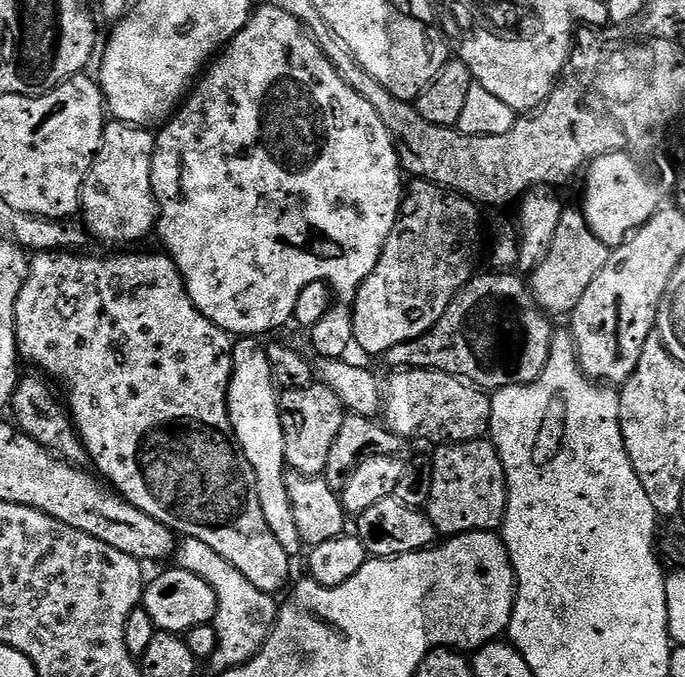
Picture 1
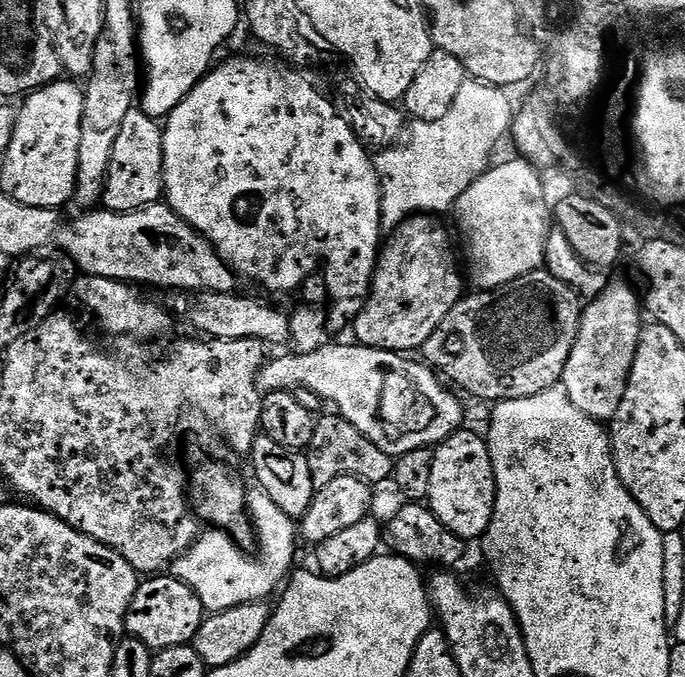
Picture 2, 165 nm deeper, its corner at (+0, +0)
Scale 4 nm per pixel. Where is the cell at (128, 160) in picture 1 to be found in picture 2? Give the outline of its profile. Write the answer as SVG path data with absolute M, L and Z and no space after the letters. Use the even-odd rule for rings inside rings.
M143 110L126 114L114 146L108 183L104 186L103 207L109 212L133 212L161 203L164 195L164 133L161 125Z

